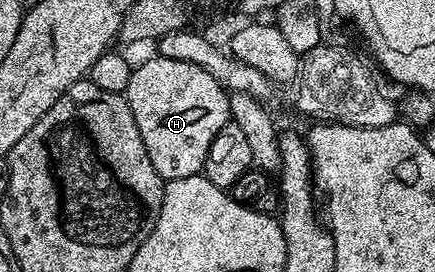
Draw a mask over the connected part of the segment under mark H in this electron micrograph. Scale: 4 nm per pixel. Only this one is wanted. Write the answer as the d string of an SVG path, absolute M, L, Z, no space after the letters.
M152 56L148 62L132 69L125 97L133 112L133 120L137 120L137 132L141 132L145 152L149 152L153 168L157 168L163 179L172 182L178 178L203 173L209 144L213 144L213 136L217 136L217 132L225 128L231 117L228 91L221 84L217 84L217 80L213 80L213 76L205 72L205 68L197 68L197 64L189 64L185 60Z

